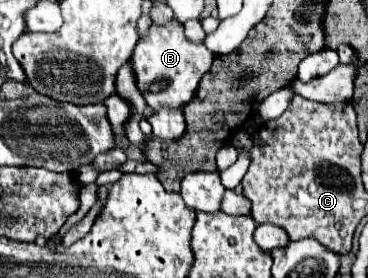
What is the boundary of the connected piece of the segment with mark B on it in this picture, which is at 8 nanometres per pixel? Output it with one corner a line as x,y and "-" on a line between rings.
171,20
169,24
163,26
151,24
147,34
139,38
135,52
131,56
131,68
135,74
137,88
151,110
157,110
161,106
183,108
183,104
187,104
193,98
203,74
209,72
213,58
215,54
209,52
203,44
195,44
187,40
183,32
183,24

